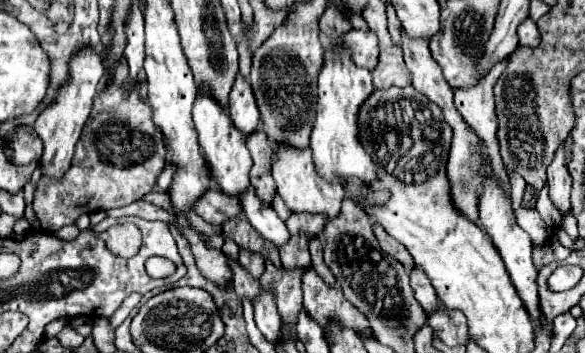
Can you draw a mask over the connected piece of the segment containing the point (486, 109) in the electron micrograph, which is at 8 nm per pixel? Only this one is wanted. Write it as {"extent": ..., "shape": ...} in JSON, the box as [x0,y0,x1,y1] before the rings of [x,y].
{"extent":[453,62,507,178],"shape":[[[501,62],[501,66],[493,70],[493,74],[487,74],[483,80],[479,80],[479,84],[469,88],[453,88],[453,100],[459,116],[465,118],[469,128],[483,140],[485,148],[489,150],[489,156],[497,166],[497,174],[501,174],[501,178],[507,178],[499,154],[499,142],[495,138],[497,116],[495,116],[495,102],[493,102],[493,86],[503,70],[505,70],[505,62]]]}

